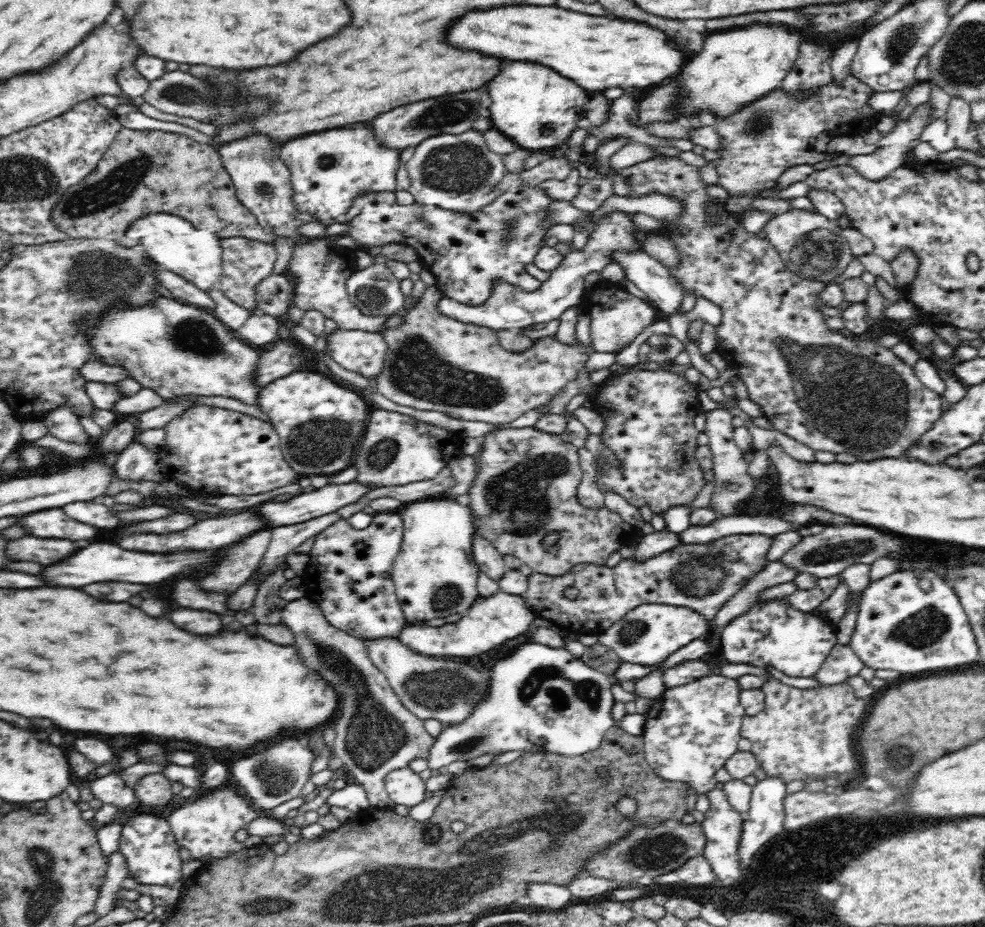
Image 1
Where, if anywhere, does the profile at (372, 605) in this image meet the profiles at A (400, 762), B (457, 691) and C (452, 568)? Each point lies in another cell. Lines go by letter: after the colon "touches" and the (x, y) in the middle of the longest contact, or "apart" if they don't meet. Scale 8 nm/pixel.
A: touches (328, 621)
B: touches (382, 637)
C: touches (392, 567)

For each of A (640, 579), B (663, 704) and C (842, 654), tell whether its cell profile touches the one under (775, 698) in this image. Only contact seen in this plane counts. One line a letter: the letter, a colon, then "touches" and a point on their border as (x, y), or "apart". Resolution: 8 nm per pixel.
A: apart
B: touches (741, 725)
C: touches (837, 683)

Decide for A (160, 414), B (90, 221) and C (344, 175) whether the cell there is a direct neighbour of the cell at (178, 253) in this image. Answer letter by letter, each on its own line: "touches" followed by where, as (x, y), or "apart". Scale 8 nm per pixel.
A: apart
B: touches (175, 215)
C: apart

